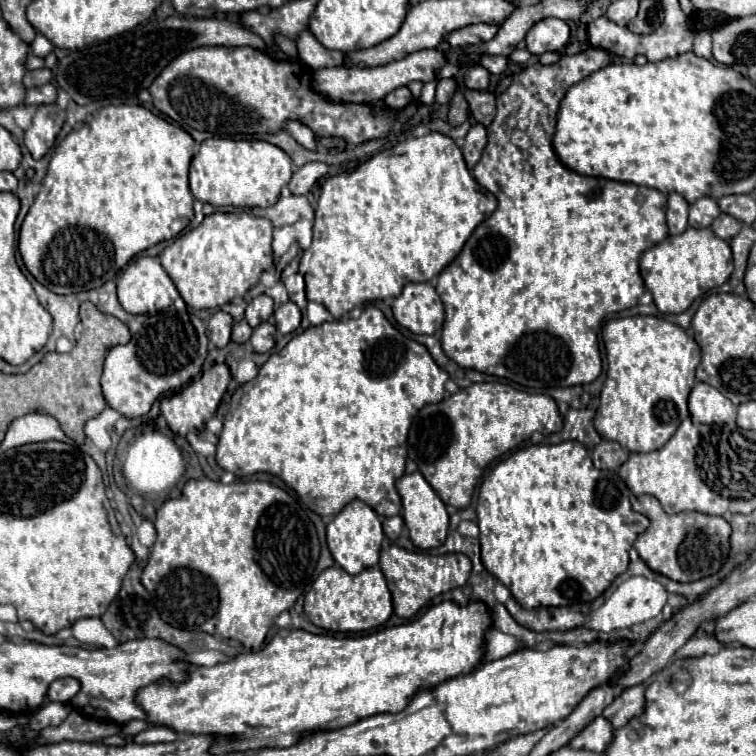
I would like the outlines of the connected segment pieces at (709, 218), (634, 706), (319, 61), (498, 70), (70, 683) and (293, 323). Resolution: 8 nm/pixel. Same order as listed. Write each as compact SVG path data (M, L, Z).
M701 197L701 199L697 199L697 201L691 205L689 225L695 227L695 229L709 227L719 213L721 213L721 211L719 211L719 205L717 205L715 199L711 199L711 197Z
M645 685L627 687L615 701L603 711L615 729L627 725L633 717L639 717L645 711Z
M301 31L295 39L297 51L299 51L299 59L311 67L311 69L321 69L321 67L335 67L335 65L343 65L343 53L341 51L329 51L327 47L323 47L311 31Z
M483 53L479 57L479 63L491 71L493 75L501 75L505 69L507 69L507 59L505 57L497 57L497 55L489 55L489 53Z
M65 677L65 679L57 679L49 685L49 699L51 701L59 701L59 703L69 703L77 693L79 693L81 685L77 679Z
M287 301L287 303L279 305L273 317L275 317L275 325L281 333L291 333L301 323L301 311L293 301Z

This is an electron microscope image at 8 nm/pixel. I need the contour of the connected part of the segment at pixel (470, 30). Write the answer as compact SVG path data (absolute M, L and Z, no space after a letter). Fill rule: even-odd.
M475 23L475 25L467 25L467 27L461 27L457 31L453 31L447 41L453 49L457 47L469 47L469 45L481 45L481 43L487 43L491 41L499 31L499 25L493 25L493 23Z

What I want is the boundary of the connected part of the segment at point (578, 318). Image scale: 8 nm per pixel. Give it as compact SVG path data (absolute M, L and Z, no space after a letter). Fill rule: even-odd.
M589 47L577 55L563 55L559 59L559 63L555 63L555 65L533 63L531 67L525 67L519 75L513 75L513 83L501 95L497 95L497 115L495 115L493 123L487 127L489 143L485 147L481 161L473 169L473 177L477 179L477 183L497 197L497 209L483 223L477 225L473 235L463 245L461 253L441 271L441 275L437 279L437 293L441 295L441 301L445 305L445 323L443 323L441 345L443 345L445 355L449 359L453 359L455 363L459 363L461 367L469 367L469 369L477 369L481 373L509 379L525 389L551 389L551 387L571 387L571 385L591 383L601 373L601 353L597 347L597 331L599 331L601 319L609 313L617 313L621 309L629 309L629 307L637 305L639 297L645 293L645 283L639 275L639 259L645 253L645 249L651 249L653 245L657 245L659 241L663 241L667 237L667 219L665 219L667 197L657 189L649 189L649 187L641 187L641 185L617 183L617 181L609 181L609 179L579 175L579 173L567 169L559 161L559 157L553 149L557 111L559 111L559 101L563 99L565 89L579 83L583 77L591 75L593 71L599 71L599 69L611 65L613 59L615 59L613 53L609 53L601 47ZM529 99L535 99L541 109L533 111L533 109L529 109L529 105L521 109L523 101L529 101ZM509 117L515 117L515 121L517 121L517 125L513 129L507 127Z

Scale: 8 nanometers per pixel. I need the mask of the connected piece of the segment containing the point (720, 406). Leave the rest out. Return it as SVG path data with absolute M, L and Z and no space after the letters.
M697 383L689 393L689 413L693 423L735 423L737 407L715 387Z

